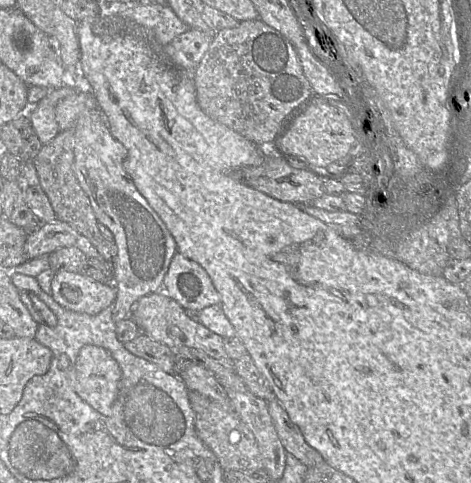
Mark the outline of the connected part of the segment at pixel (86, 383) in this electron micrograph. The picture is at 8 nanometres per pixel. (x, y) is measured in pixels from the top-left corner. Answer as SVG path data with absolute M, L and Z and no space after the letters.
M83 346L75 363L76 393L96 411L112 414L122 376L118 362L104 348Z

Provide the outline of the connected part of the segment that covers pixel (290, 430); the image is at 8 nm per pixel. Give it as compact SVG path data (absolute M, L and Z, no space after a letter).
M277 399L268 402L268 410L284 449L307 467L325 462L322 455L305 440L299 427L294 424Z

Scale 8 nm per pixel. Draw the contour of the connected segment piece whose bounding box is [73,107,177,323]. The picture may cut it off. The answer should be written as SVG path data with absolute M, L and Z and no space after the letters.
M100 108L82 113L73 129L75 176L88 196L98 222L113 233L118 248L113 261L116 299L112 316L113 321L118 323L132 318L135 304L141 297L161 290L171 259L177 252L177 245L165 223L124 169L127 150L112 136Z

